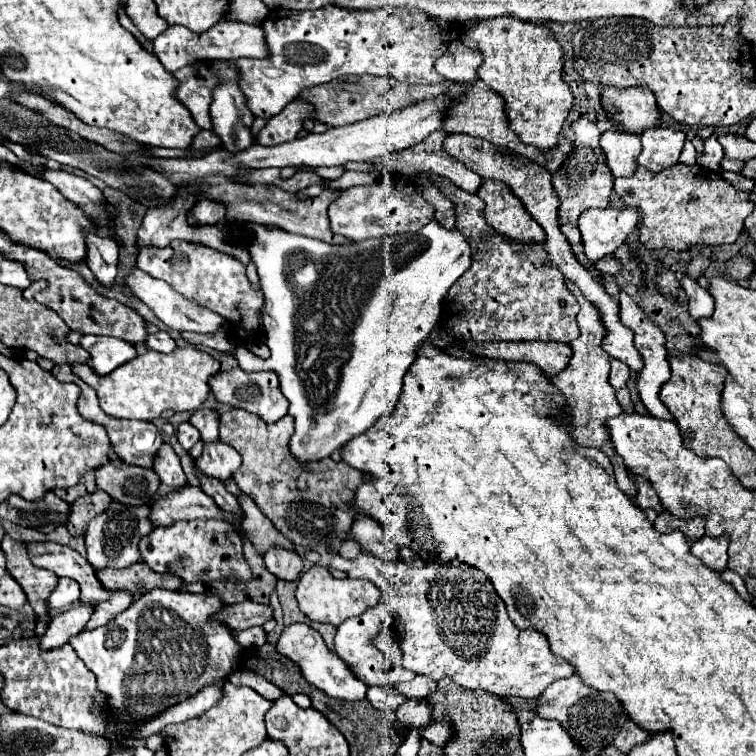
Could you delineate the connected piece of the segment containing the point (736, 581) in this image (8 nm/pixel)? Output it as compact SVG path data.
M726 569L721 573L721 579L726 583L731 584L742 599L751 602L753 601L753 597L746 589L744 580L737 573Z

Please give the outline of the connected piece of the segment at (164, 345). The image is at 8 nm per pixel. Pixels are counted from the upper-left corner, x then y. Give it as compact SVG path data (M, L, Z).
M158 331L158 333L154 333L154 335L148 335L148 339L146 339L144 345L146 345L148 349L160 351L160 353L170 353L170 351L176 349L174 339L172 339L168 333L164 333L164 331Z

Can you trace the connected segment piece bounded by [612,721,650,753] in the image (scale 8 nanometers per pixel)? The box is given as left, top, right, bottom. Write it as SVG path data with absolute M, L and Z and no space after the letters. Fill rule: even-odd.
M626 721L618 733L618 737L614 739L612 745L616 745L616 749L620 749L622 753L630 753L630 749L634 745L640 745L648 739L650 735L644 733L644 729L640 729L638 725L632 725L632 721Z

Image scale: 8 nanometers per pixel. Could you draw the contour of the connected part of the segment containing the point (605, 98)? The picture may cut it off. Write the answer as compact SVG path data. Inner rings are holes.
M602 87L602 107L608 119L624 133L644 133L660 125L660 107L648 87Z

